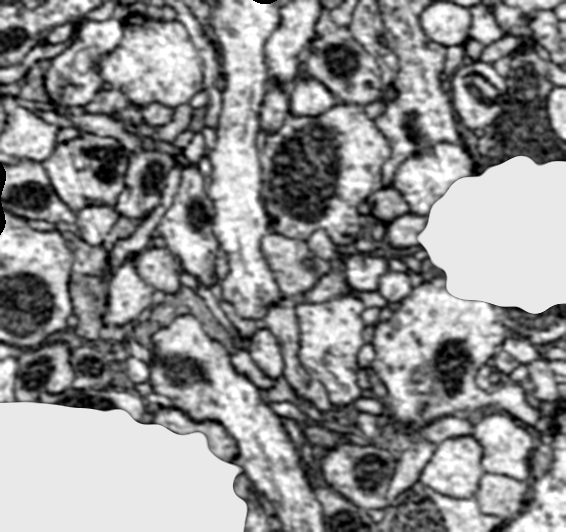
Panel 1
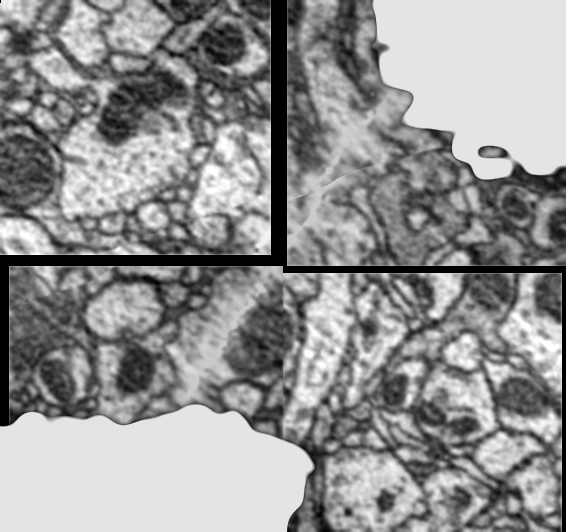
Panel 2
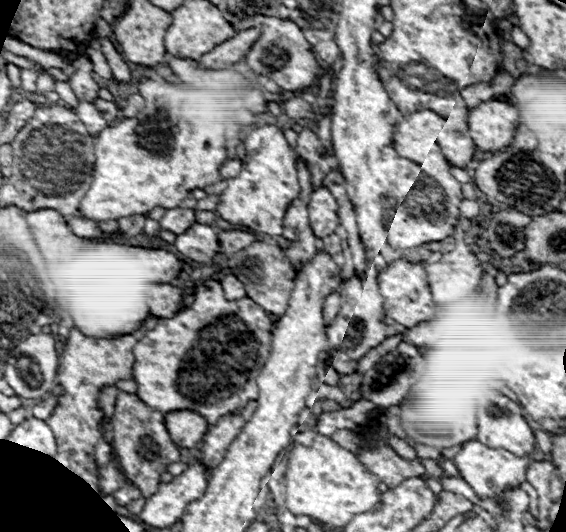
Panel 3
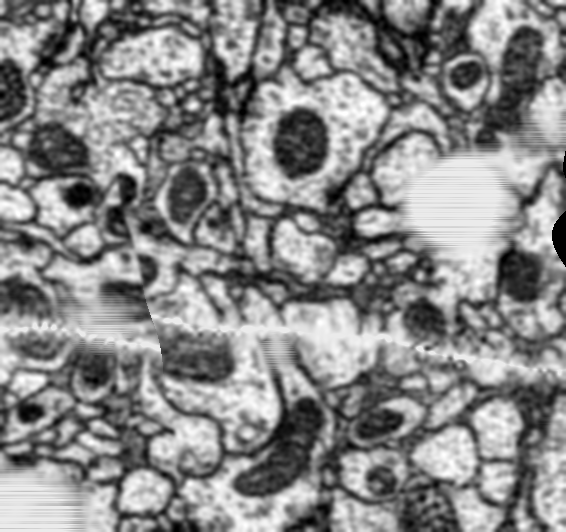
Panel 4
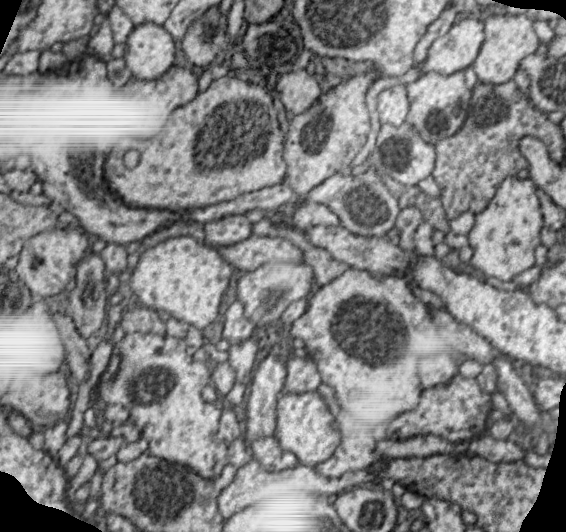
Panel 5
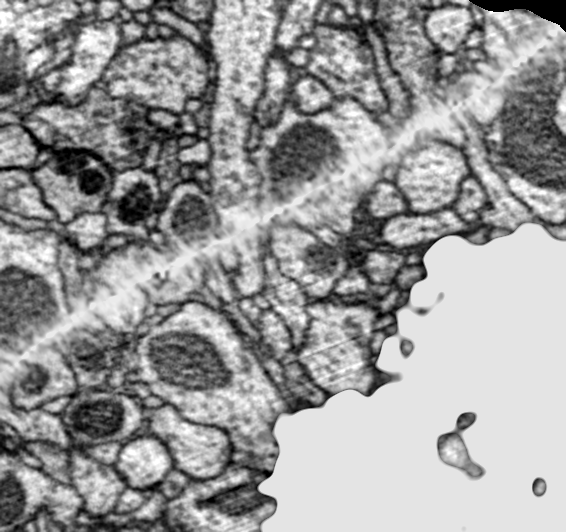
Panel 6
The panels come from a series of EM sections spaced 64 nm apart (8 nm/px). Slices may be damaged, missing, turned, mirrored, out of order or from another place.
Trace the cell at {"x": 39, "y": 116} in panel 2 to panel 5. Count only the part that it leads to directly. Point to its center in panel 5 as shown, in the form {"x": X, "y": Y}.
{"x": 129, "y": 452}

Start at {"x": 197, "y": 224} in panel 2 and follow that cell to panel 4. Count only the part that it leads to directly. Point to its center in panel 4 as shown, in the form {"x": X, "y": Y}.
{"x": 376, "y": 252}

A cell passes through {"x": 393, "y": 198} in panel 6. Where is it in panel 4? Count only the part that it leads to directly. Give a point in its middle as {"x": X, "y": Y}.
{"x": 360, "y": 192}

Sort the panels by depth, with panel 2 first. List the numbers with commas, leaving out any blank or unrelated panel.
2, 1, 3, 6, 5, 4

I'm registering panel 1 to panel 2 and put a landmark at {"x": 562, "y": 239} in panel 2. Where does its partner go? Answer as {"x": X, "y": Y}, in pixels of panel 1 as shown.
{"x": 40, "y": 350}

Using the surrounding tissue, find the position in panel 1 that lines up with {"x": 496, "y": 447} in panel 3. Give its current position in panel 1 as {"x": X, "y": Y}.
{"x": 18, "y": 163}

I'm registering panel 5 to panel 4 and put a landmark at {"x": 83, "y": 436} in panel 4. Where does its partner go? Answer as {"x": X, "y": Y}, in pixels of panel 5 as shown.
{"x": 222, "y": 10}

